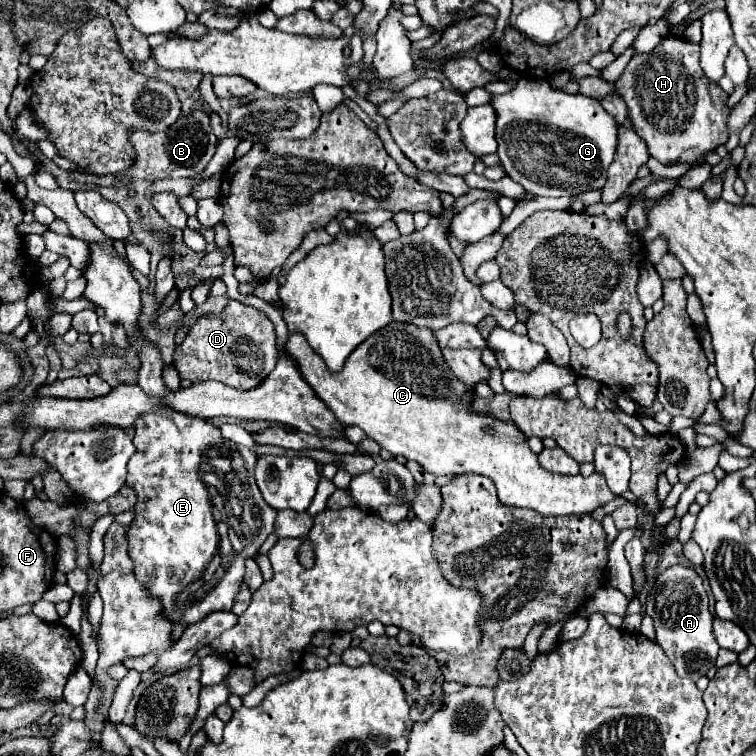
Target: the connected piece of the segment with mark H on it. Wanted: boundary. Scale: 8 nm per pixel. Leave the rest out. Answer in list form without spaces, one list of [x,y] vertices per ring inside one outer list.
[[[670,35],[650,53],[634,55],[616,81],[616,91],[628,105],[632,129],[646,141],[648,153],[664,165],[680,161],[696,165],[706,151],[728,141],[728,95],[704,77],[698,59],[698,45]]]

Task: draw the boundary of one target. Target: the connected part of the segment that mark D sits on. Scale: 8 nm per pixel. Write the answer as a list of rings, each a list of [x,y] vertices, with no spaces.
[[[230,301],[222,311],[218,313],[210,313],[210,315],[202,315],[192,329],[188,331],[186,339],[182,341],[182,345],[174,351],[174,367],[178,371],[178,375],[182,379],[188,379],[192,383],[200,383],[200,381],[220,381],[228,387],[236,387],[236,389],[254,389],[256,385],[260,385],[260,381],[276,367],[276,333],[274,333],[274,325],[272,321],[266,317],[266,313],[248,307],[240,301]]]

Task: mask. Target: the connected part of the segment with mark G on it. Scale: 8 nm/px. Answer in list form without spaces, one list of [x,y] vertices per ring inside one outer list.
[[[524,77],[512,91],[504,95],[492,95],[490,105],[496,111],[496,141],[502,167],[506,175],[520,183],[528,193],[542,197],[562,197],[604,187],[606,171],[614,159],[618,143],[618,123],[596,99],[556,91],[546,79]]]

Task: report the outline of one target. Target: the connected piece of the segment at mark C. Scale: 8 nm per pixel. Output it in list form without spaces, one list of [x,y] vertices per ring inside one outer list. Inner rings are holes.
[[[392,321],[384,329],[376,331],[368,341],[360,343],[358,349],[350,353],[342,371],[330,371],[324,365],[324,359],[314,353],[314,349],[304,341],[304,335],[290,333],[288,345],[284,345],[292,357],[296,357],[296,367],[300,375],[312,385],[314,393],[324,401],[324,405],[336,415],[342,425],[358,425],[370,439],[378,441],[382,449],[390,451],[396,457],[406,457],[408,461],[420,463],[428,473],[434,475],[464,475],[478,473],[494,481],[498,497],[504,505],[528,507],[540,515],[570,517],[570,515],[592,515],[598,507],[614,501],[616,495],[610,493],[602,475],[592,473],[590,477],[582,475],[554,475],[544,471],[538,465],[536,455],[528,449],[526,437],[518,431],[514,423],[496,419],[494,415],[472,413],[470,407],[462,403],[462,393],[468,389],[460,379],[448,369],[440,347],[430,329],[416,325]]]

